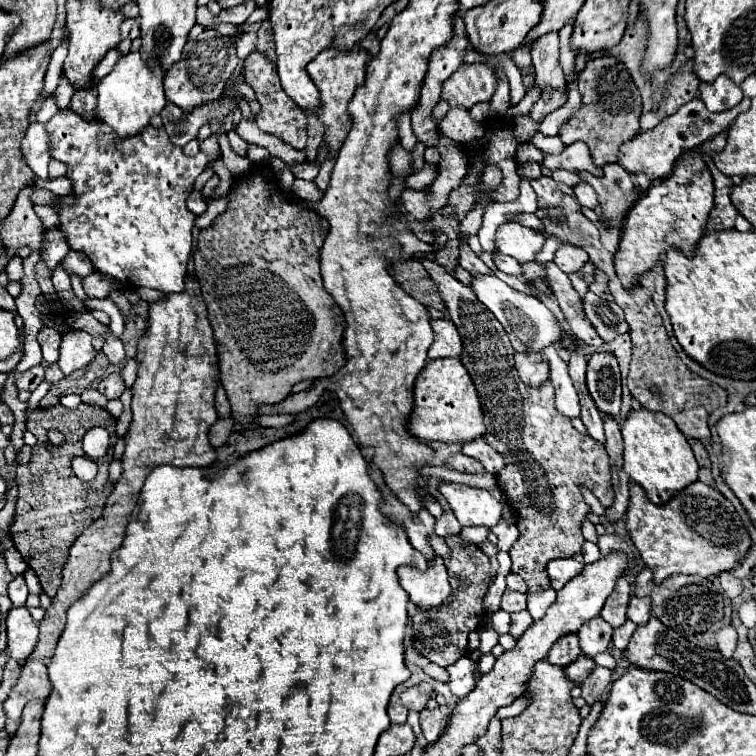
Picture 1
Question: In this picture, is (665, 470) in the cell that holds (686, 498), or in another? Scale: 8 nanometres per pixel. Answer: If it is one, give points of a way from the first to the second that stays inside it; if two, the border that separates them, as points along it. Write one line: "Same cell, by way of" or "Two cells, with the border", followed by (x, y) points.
Two cells, with the border (632, 482), (641, 485), (647, 497), (653, 503), (662, 505), (667, 503), (675, 493), (698, 480)

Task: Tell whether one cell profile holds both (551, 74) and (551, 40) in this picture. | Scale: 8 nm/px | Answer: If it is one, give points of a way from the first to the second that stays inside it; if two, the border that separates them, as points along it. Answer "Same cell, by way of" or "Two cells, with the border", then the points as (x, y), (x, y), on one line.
Same cell, by way of (550, 59)

